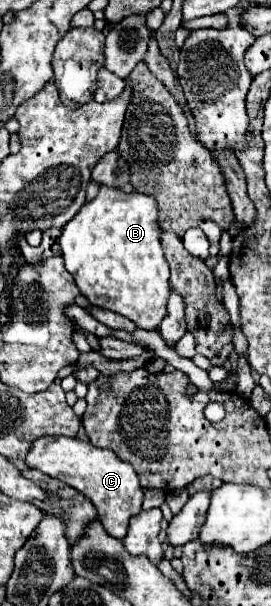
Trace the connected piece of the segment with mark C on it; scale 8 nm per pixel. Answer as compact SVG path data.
M42 436L32 444L26 456L26 466L42 470L44 474L58 478L68 486L76 488L80 494L84 494L96 506L98 518L112 538L122 540L128 530L128 520L142 510L144 490L138 482L134 468L118 460L114 452L96 448L90 442L82 442L78 438Z

